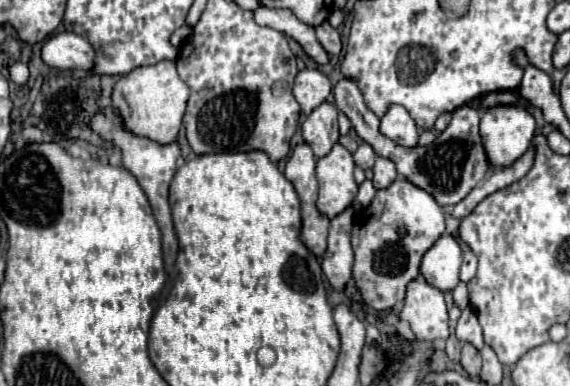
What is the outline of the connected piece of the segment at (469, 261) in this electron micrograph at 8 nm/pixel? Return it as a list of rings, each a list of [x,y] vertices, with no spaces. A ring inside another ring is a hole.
[[[462,244],[462,254],[464,254],[464,262],[462,262],[462,270],[460,270],[460,280],[468,282],[476,274],[478,260],[476,260],[476,256],[472,254],[472,250],[466,244]]]

